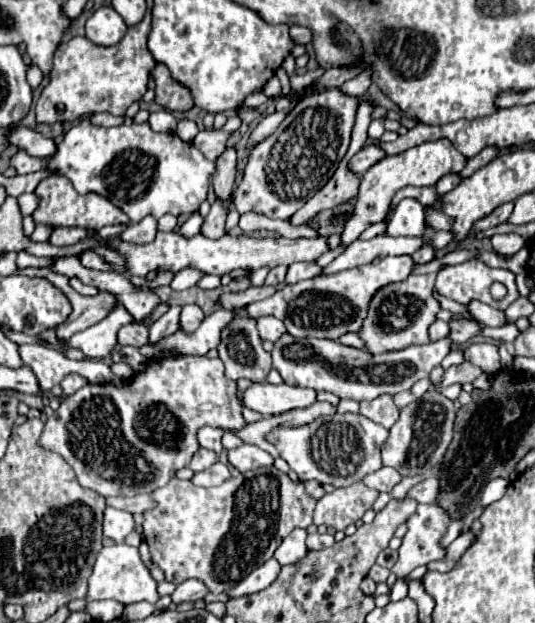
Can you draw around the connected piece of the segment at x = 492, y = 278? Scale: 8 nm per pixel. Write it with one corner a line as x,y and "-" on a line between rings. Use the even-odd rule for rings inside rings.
473,258
457,266
445,266
437,274
437,284
435,290
441,296
453,298
461,304
467,304
469,300
481,300
497,310
505,310
513,300
519,298
517,286
515,286
515,274
507,268
489,268
481,260
-
493,282
501,282
507,288
507,296
497,302
491,298
489,288

